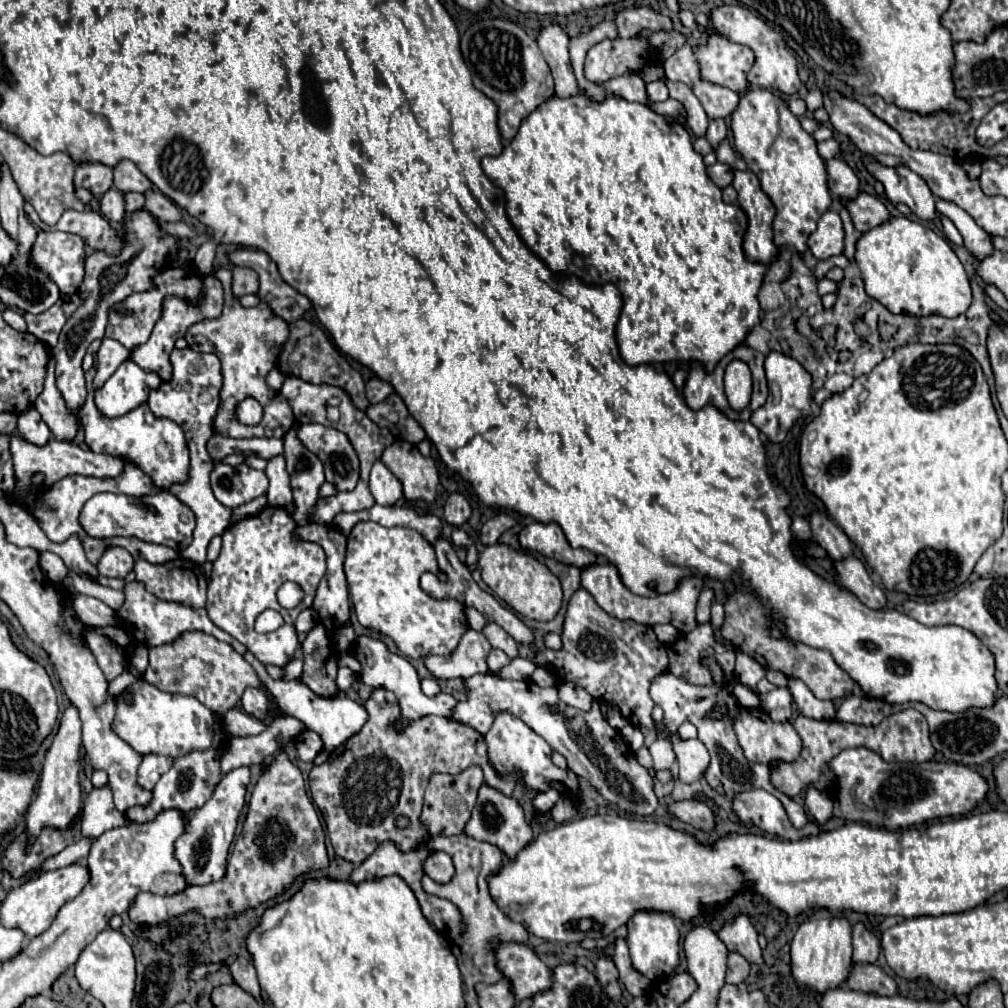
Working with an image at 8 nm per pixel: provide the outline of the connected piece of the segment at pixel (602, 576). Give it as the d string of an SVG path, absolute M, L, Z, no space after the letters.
M604 563L604 565L590 565L582 569L582 587L596 599L596 603L612 617L616 619L632 619L642 625L656 625L656 623L670 623L674 625L680 633L692 631L696 623L696 601L702 591L702 579L700 577L686 577L680 581L678 589L666 595L658 595L652 599L644 599L640 595L630 593L624 583L620 581L620 575L614 565Z

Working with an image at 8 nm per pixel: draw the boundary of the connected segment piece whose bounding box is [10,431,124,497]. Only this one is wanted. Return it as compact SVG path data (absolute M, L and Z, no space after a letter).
M18 431L10 435L10 451L12 451L12 463L16 471L16 495L26 495L30 489L30 477L36 471L44 473L44 487L54 485L66 475L90 475L90 477L118 477L124 469L124 461L120 457L104 455L104 453L94 453L90 449L82 449L70 441L58 441L58 439L48 439L44 447L36 447L34 443L28 443L26 439L20 439Z

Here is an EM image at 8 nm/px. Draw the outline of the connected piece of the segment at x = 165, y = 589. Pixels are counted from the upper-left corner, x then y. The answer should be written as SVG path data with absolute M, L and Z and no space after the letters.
M174 559L172 563L152 565L148 561L136 561L136 581L140 581L148 593L164 601L174 601L199 609L207 602L207 579L202 567L188 563L188 559Z

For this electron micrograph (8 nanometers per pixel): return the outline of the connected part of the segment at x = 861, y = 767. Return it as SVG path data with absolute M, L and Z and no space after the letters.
M856 747L840 751L830 759L828 767L836 775L838 783L834 817L846 821L868 821L892 831L928 819L966 815L988 793L984 779L976 771L952 761L886 763L874 751Z

